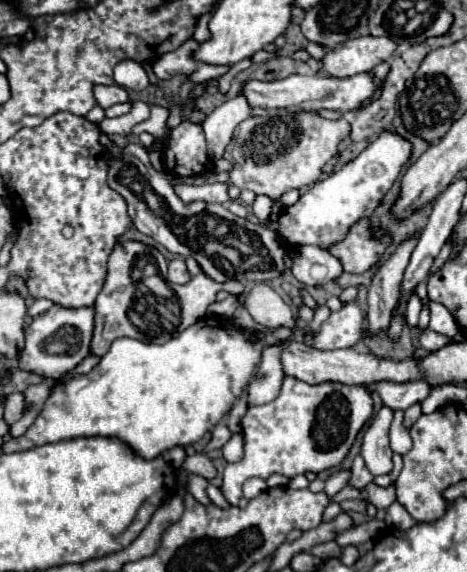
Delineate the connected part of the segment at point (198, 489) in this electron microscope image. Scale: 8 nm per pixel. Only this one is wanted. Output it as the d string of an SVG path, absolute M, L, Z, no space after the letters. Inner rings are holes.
M188 474L186 484L188 484L190 494L192 494L196 500L200 500L202 504L210 504L210 498L206 496L206 486L208 486L208 480L206 480L206 478L196 476L196 474Z

